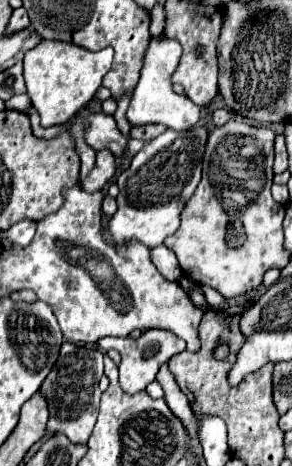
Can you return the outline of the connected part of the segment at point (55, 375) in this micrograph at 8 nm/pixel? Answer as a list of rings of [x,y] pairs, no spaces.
[[[64,343],[60,349],[60,357],[54,369],[48,373],[46,381],[42,383],[42,393],[48,401],[50,419],[48,419],[48,433],[64,433],[72,443],[86,443],[92,435],[96,417],[98,417],[98,403],[100,403],[100,389],[98,381],[104,373],[102,353],[92,347],[80,347],[72,343]]]

